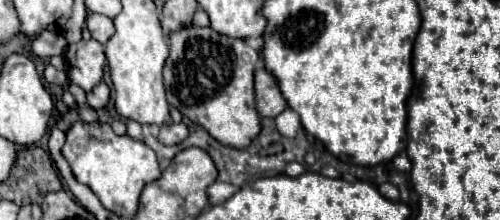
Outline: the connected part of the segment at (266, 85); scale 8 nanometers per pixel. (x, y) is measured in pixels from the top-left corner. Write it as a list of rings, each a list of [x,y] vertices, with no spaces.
[[[261,66],[255,70],[255,106],[263,118],[275,118],[287,108],[287,102],[273,76]]]

